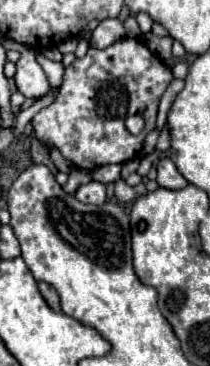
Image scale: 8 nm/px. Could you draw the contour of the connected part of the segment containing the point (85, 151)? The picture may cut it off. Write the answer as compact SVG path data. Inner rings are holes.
M124 38L124 40L118 40L116 44L108 46L106 50L98 50L98 48L90 46L88 54L84 58L76 58L74 64L66 68L58 98L48 108L42 108L32 118L34 134L38 136L40 142L50 142L52 146L56 146L60 150L60 154L68 162L72 162L72 166L84 168L84 170L94 170L104 164L122 164L126 160L138 158L146 134L154 130L158 100L172 80L174 80L172 70L156 54L152 54L140 40ZM132 112L142 112L146 118L146 128L138 136L130 136L128 130L124 128L124 120Z

